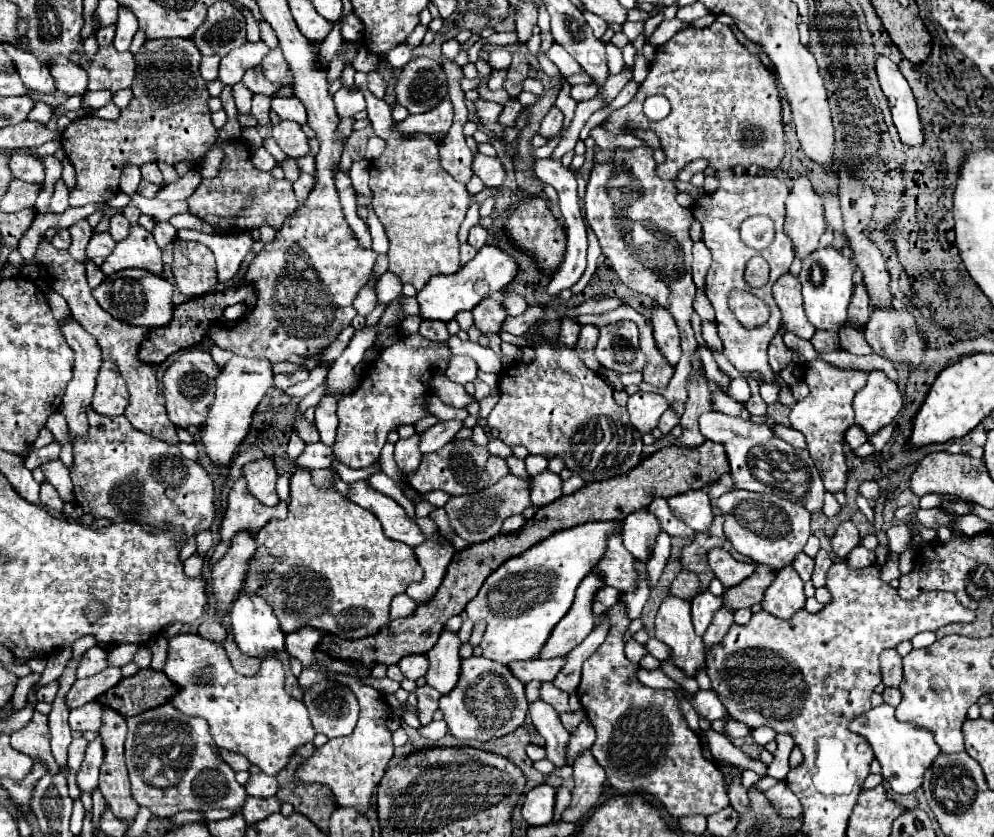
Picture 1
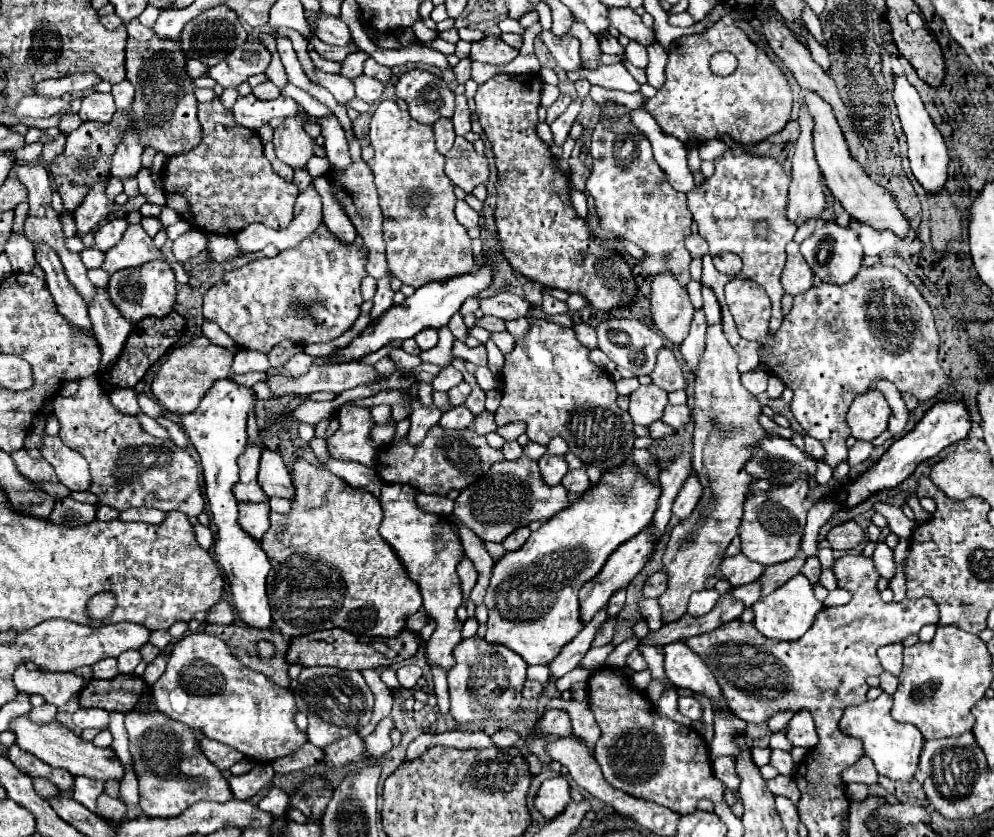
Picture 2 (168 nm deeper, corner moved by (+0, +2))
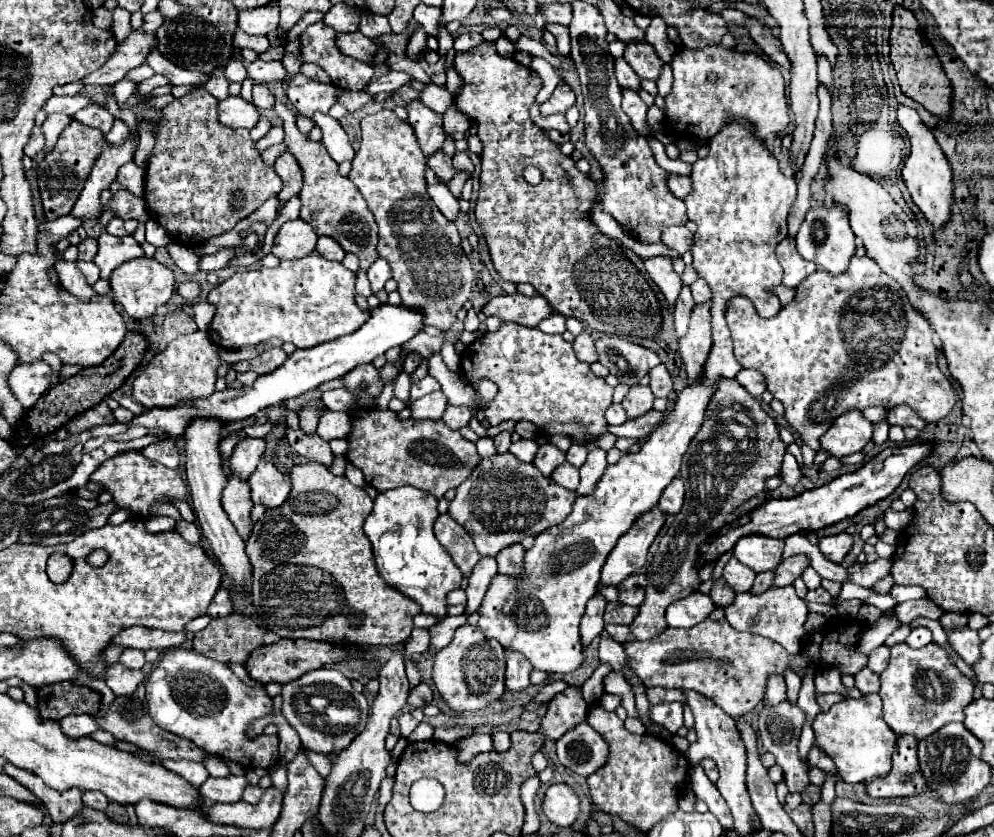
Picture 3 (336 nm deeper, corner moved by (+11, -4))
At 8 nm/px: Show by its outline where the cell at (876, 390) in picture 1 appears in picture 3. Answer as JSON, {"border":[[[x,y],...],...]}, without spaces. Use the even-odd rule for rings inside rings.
{"border":[[[860,410],[844,412],[820,438],[820,450],[834,458],[844,458],[860,452],[872,438],[872,428],[874,424],[868,422]]]}

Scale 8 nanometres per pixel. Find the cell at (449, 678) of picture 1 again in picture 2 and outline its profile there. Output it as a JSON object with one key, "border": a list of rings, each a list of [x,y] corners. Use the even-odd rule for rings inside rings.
{"border":[[[409,484],[383,486],[379,502],[385,518],[379,532],[393,546],[399,560],[407,568],[407,574],[419,584],[423,594],[423,608],[437,624],[433,636],[423,642],[425,660],[431,668],[449,672],[455,662],[453,650],[461,642],[461,622],[455,616],[455,610],[461,606],[461,580],[455,572],[455,566],[461,560],[461,542],[451,532],[449,520],[445,516],[427,514],[417,508],[415,492],[417,490]]]}

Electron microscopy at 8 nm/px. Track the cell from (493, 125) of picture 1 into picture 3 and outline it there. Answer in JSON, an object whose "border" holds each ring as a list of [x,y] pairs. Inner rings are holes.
{"border":[[[482,42],[468,52],[458,52],[454,68],[462,78],[462,88],[456,94],[454,106],[478,126],[478,136],[484,144],[480,192],[476,200],[476,220],[484,232],[496,272],[514,284],[528,282],[548,300],[554,312],[572,316],[600,334],[622,334],[630,338],[654,338],[662,330],[660,300],[650,282],[626,258],[622,248],[604,236],[592,222],[590,212],[598,200],[596,182],[576,168],[572,156],[560,152],[560,144],[552,142],[540,126],[530,118],[530,108],[542,88],[540,76],[518,64],[514,58],[500,56],[492,42]],[[526,166],[538,166],[544,174],[538,186],[530,186],[522,178]]]}

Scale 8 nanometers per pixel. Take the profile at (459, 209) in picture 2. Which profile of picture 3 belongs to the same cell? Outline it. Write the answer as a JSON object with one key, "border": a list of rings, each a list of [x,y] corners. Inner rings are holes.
{"border":[[[428,184],[428,194],[434,200],[434,204],[438,206],[438,210],[448,218],[448,220],[456,220],[458,216],[458,200],[452,196],[452,192],[444,186],[444,184]]]}

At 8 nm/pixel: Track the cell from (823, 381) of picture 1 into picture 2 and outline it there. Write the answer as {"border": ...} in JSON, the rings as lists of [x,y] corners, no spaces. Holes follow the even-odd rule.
{"border":[[[863,266],[859,274],[845,286],[835,286],[829,282],[815,284],[807,292],[794,297],[791,312],[784,318],[779,330],[770,336],[767,336],[767,328],[771,316],[771,300],[759,284],[733,278],[725,286],[725,298],[739,328],[739,334],[745,340],[757,340],[763,344],[761,362],[765,362],[775,376],[781,376],[783,382],[795,392],[791,412],[801,428],[823,444],[823,462],[831,468],[837,468],[843,460],[847,460],[847,438],[851,436],[845,420],[847,410],[853,398],[869,390],[875,380],[891,380],[899,390],[913,394],[919,402],[929,400],[947,384],[947,376],[937,364],[939,336],[935,330],[931,308],[921,292],[895,268]]]}

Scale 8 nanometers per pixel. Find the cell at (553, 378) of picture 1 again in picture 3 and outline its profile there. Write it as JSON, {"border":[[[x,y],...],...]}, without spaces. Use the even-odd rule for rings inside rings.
{"border":[[[508,322],[502,324],[500,330],[486,332],[484,336],[476,338],[462,354],[460,368],[464,372],[464,378],[474,390],[482,380],[492,380],[498,386],[498,394],[484,410],[484,416],[490,426],[498,426],[504,420],[516,420],[516,422],[528,420],[548,436],[570,434],[574,436],[576,444],[590,444],[588,436],[598,436],[608,432],[606,430],[608,422],[604,418],[604,412],[612,404],[614,388],[606,384],[604,378],[594,376],[590,366],[576,358],[572,344],[566,342],[562,336],[550,336],[538,328],[528,328],[528,326]]]}

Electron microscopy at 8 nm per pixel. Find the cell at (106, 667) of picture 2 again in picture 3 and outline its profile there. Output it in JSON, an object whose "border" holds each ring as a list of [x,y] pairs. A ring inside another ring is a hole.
{"border":[[[112,664],[108,666],[104,680],[116,696],[130,696],[146,680],[146,676],[142,674],[142,670],[132,670],[132,668],[122,668],[122,664]]]}

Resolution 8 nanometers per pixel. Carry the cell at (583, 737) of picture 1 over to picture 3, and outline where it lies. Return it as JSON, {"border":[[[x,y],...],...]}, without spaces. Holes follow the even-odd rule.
{"border":[[[472,734],[464,738],[460,744],[456,744],[458,758],[464,758],[464,764],[472,760],[472,756],[482,752],[492,752],[492,738],[488,734]]]}

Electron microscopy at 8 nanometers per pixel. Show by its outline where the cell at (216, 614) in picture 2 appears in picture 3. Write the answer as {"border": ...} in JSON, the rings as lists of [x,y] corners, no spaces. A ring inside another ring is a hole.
{"border":[[[220,586],[216,596],[214,596],[214,600],[212,600],[212,604],[208,606],[208,616],[210,618],[222,618],[228,612],[232,612],[232,608],[234,608],[234,604],[230,600],[230,592]]]}

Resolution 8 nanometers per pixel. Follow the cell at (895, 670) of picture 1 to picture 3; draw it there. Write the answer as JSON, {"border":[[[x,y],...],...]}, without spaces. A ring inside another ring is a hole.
{"border":[[[880,646],[876,650],[870,652],[868,656],[868,668],[876,674],[880,674],[886,666],[888,666],[888,660],[890,660],[890,648],[888,646]]]}

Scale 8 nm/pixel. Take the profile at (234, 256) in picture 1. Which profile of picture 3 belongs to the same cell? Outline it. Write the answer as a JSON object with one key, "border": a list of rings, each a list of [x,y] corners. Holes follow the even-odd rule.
{"border":[[[148,220],[148,222],[146,222],[146,242],[150,242],[150,244],[156,246],[156,248],[162,248],[162,246],[166,246],[170,240],[172,240],[172,238],[168,236],[168,232],[166,232],[160,224],[156,224],[154,220]]]}

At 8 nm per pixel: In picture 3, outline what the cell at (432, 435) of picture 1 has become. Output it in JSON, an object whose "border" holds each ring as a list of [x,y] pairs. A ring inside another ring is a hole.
{"border":[[[448,406],[442,420],[446,422],[448,428],[458,430],[472,420],[472,410],[468,406]]]}

